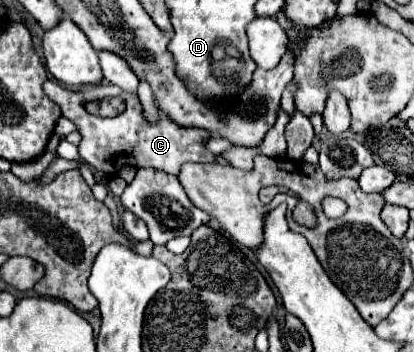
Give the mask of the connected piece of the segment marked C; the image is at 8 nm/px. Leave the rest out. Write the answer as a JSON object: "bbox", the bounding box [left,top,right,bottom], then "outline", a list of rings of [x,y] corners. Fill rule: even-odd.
{"bbox":[44,80,218,178],"outline":[[[48,80],[44,84],[44,92],[48,94],[50,100],[54,100],[62,108],[62,116],[68,118],[70,122],[74,122],[78,132],[82,134],[82,140],[78,144],[80,158],[106,178],[114,176],[122,166],[154,168],[154,170],[162,170],[166,174],[178,176],[180,166],[184,162],[216,162],[218,160],[218,156],[206,148],[206,140],[212,136],[208,130],[180,126],[164,114],[160,116],[160,120],[156,124],[150,124],[144,118],[144,108],[142,108],[138,96],[132,92],[122,92],[122,88],[114,88],[114,84],[68,88],[56,80]],[[108,96],[124,98],[126,112],[116,118],[102,118],[102,116],[88,114],[82,108],[82,102],[86,102],[86,100],[100,100],[100,98],[108,98]]]}

